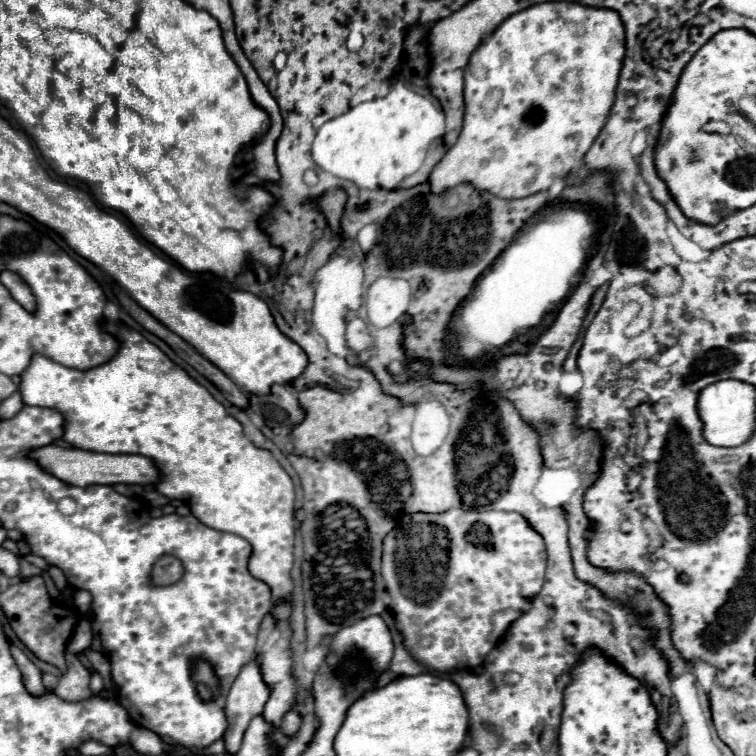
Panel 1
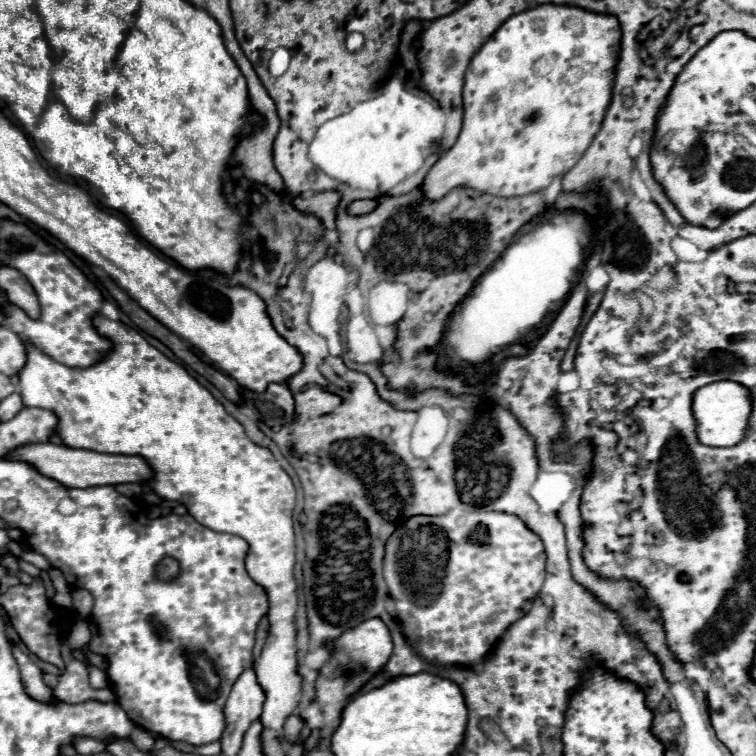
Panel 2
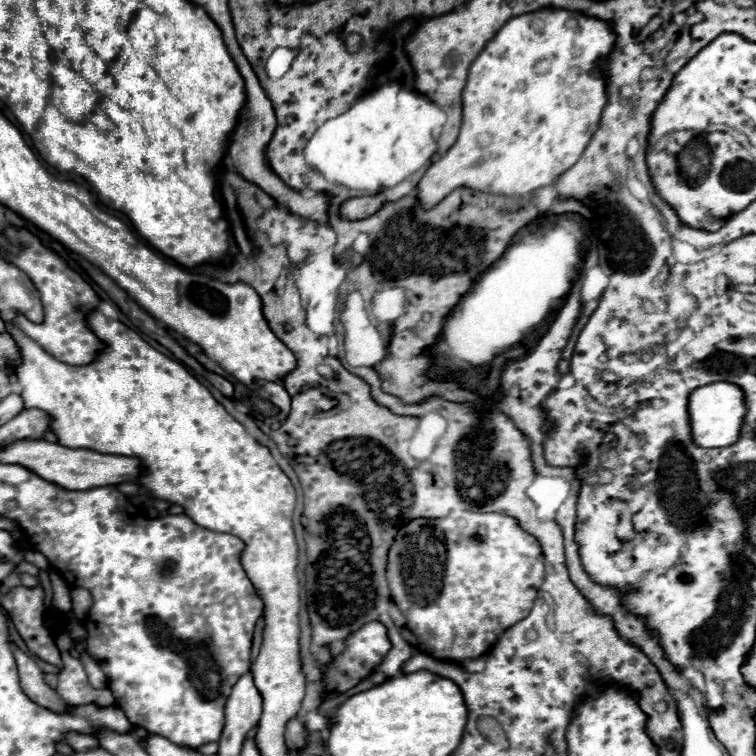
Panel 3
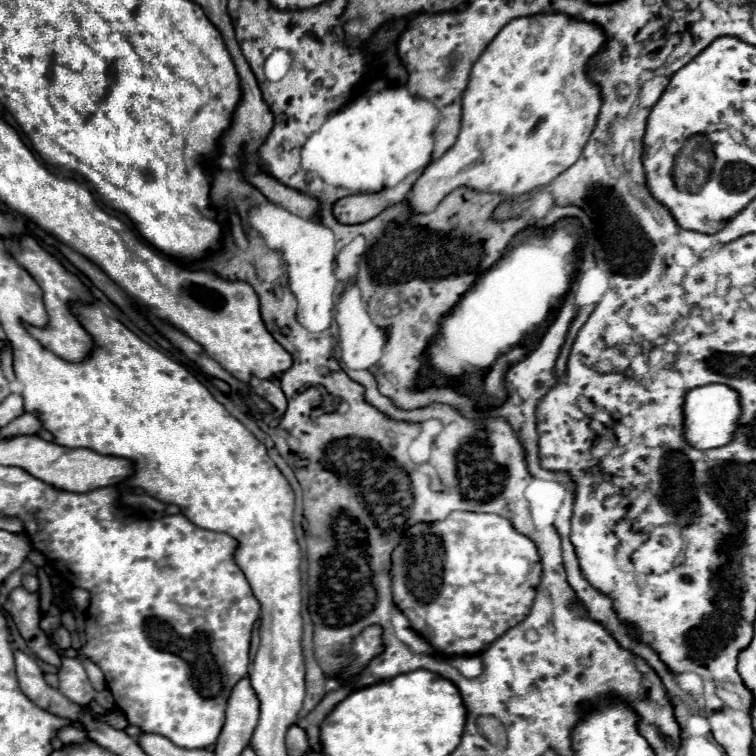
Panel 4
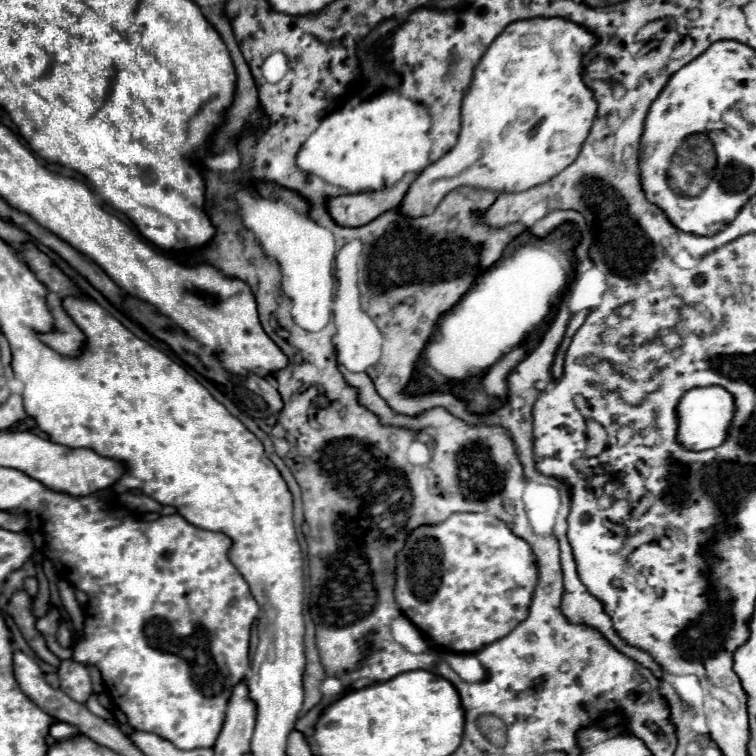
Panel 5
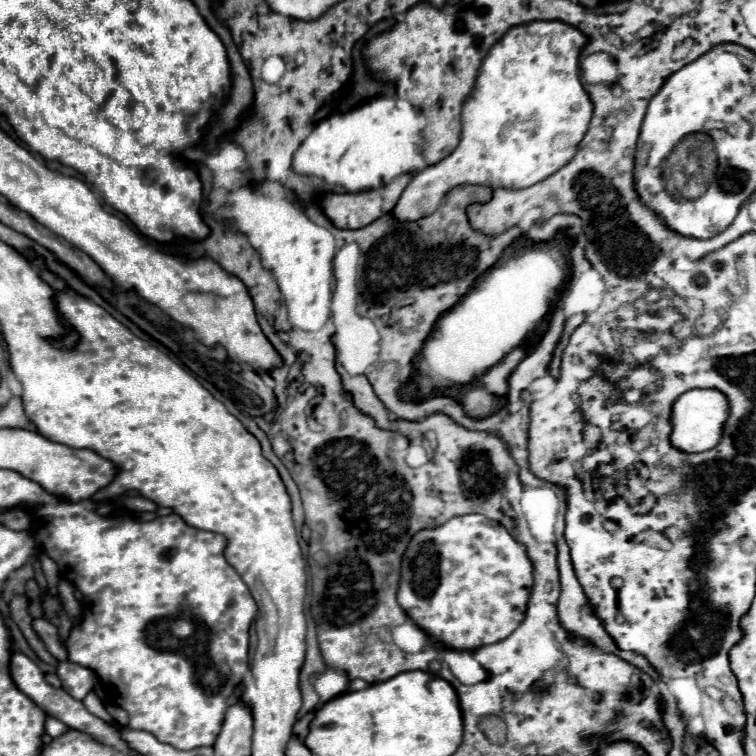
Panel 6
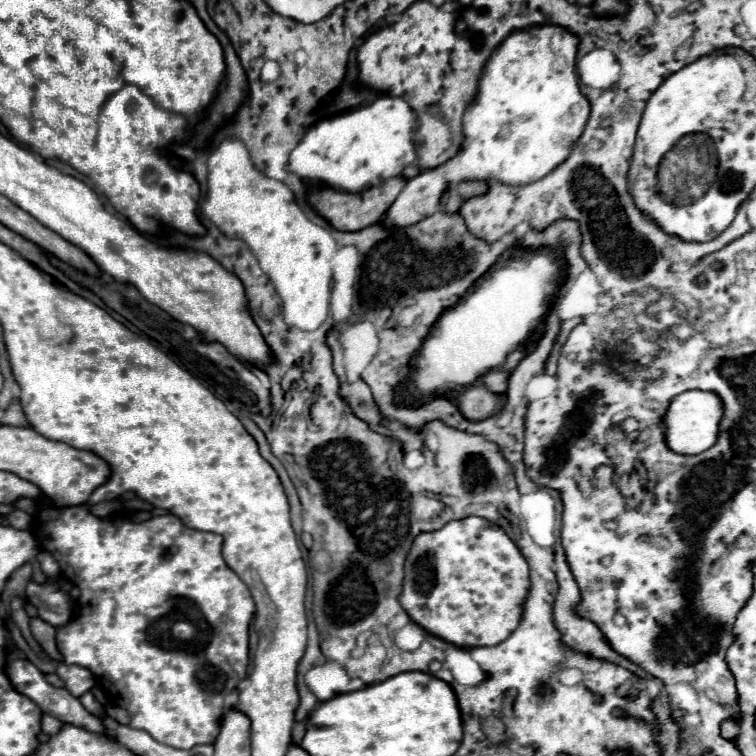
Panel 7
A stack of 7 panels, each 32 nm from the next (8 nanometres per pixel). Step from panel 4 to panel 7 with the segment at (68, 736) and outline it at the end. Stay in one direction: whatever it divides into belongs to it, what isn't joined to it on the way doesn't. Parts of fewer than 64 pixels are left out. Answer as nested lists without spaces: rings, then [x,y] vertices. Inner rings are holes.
[[[42,714],[42,732],[44,734],[56,734],[58,730],[60,730],[60,726],[62,726],[62,722],[60,720],[56,720],[54,716],[48,716],[48,714]]]

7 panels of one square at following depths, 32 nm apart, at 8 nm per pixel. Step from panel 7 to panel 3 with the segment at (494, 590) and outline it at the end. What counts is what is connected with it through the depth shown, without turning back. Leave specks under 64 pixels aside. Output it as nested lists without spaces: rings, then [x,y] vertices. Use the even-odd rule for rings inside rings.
[[[452,510],[446,518],[414,520],[400,528],[388,554],[388,584],[392,600],[406,616],[408,630],[426,646],[430,656],[444,662],[462,662],[482,656],[504,630],[524,620],[532,610],[536,592],[544,580],[544,558],[534,536],[504,514]]]

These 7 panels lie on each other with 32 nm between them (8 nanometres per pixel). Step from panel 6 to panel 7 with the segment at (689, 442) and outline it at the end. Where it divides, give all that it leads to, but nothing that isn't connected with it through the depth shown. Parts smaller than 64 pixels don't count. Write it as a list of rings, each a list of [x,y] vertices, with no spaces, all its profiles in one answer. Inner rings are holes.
[[[690,390],[690,392],[678,394],[676,398],[672,398],[666,414],[662,416],[666,446],[672,452],[682,454],[682,456],[692,456],[692,454],[700,454],[708,450],[716,442],[720,416],[722,416],[722,404],[714,392]]]

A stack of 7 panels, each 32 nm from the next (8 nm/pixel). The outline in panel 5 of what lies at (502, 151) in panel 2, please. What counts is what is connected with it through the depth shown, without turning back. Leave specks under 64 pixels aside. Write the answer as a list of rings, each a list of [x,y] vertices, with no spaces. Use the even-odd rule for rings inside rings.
[[[536,18],[536,20],[520,20],[516,24],[510,24],[492,42],[492,46],[486,50],[486,54],[482,56],[482,60],[478,62],[478,66],[474,70],[472,86],[470,86],[470,90],[468,90],[468,94],[464,96],[464,102],[462,102],[462,130],[460,130],[458,144],[446,156],[442,156],[438,162],[430,164],[426,170],[420,172],[420,176],[410,184],[408,192],[404,194],[404,198],[398,206],[398,212],[402,216],[408,216],[408,218],[420,218],[420,216],[432,214],[438,208],[438,204],[442,202],[442,198],[458,186],[476,186],[476,188],[486,188],[486,190],[492,190],[492,192],[522,192],[522,190],[528,190],[536,184],[542,184],[542,182],[550,180],[560,170],[564,170],[568,164],[572,164],[572,160],[578,156],[580,146],[586,140],[588,130],[592,126],[592,120],[596,116],[596,100],[594,100],[592,92],[586,88],[586,84],[582,82],[582,56],[592,48],[592,44],[596,44],[596,36],[592,36],[582,26],[572,24],[568,20],[560,20],[560,18]]]

